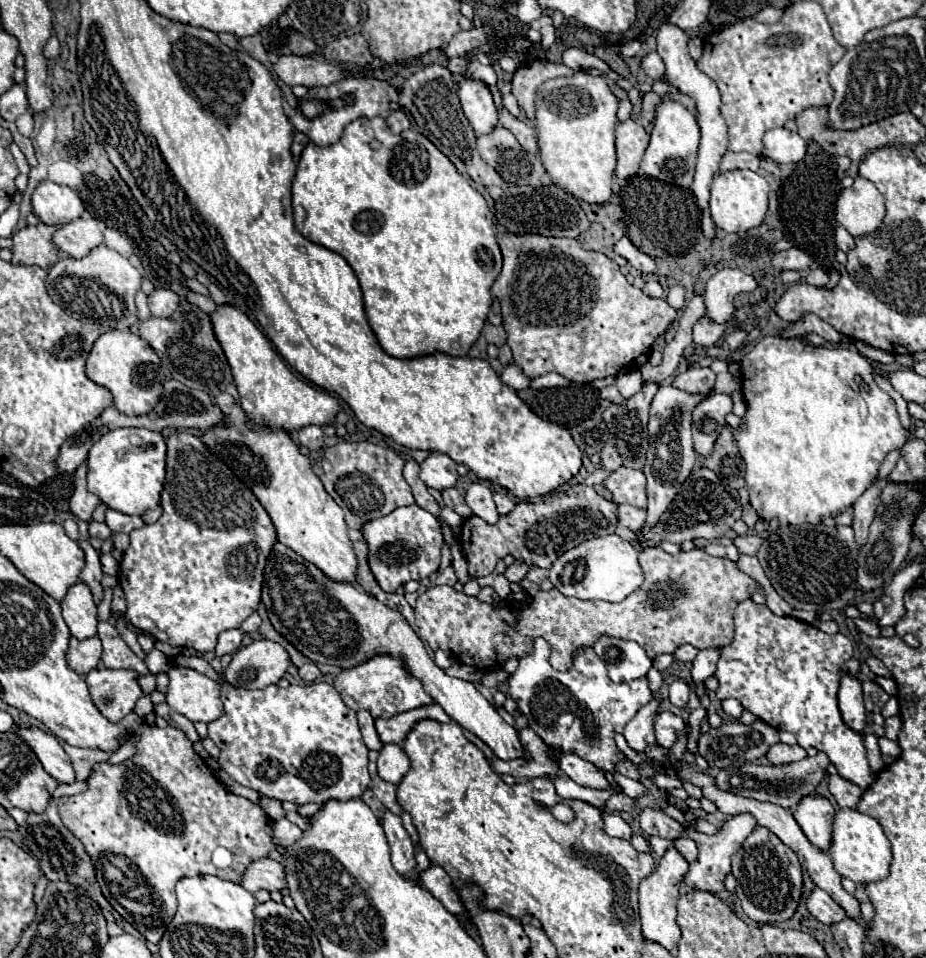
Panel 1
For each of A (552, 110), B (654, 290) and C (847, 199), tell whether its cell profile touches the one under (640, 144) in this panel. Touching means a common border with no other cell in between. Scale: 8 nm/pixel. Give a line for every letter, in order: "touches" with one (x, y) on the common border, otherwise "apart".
A: touches (615, 148)
B: apart
C: apart

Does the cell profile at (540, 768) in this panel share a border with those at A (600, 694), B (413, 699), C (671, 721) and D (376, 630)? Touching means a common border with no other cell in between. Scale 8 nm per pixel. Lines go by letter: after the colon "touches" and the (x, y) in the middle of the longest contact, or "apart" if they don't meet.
A: touches (541, 739)
B: apart
C: apart
D: touches (521, 749)

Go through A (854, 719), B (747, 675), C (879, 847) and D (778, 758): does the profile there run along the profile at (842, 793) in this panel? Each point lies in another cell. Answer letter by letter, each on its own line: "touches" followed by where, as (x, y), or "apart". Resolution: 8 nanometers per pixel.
A: apart
B: touches (851, 781)
C: touches (848, 808)
D: apart

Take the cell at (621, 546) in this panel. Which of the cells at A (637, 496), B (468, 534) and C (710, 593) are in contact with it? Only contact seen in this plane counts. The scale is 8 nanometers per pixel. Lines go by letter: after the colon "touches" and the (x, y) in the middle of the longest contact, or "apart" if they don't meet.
A: apart
B: touches (581, 542)
C: touches (607, 600)

